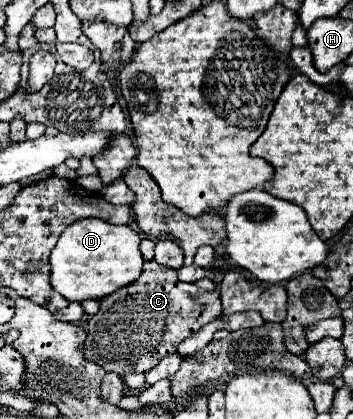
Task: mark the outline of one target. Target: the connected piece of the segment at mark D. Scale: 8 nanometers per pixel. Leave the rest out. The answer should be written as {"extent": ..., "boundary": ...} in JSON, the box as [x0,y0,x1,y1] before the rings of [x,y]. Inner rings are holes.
{"extent":[51,218,143,302],"boundary":[[[85,218],[73,222],[61,234],[51,252],[51,284],[71,302],[101,300],[115,290],[133,284],[143,270],[143,256],[139,252],[139,234],[131,226],[113,226],[99,218]]]}

